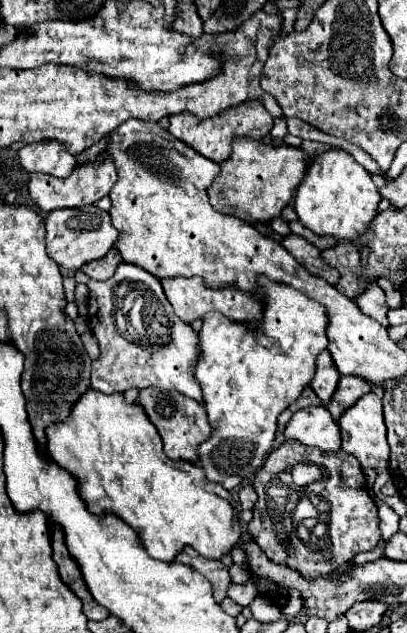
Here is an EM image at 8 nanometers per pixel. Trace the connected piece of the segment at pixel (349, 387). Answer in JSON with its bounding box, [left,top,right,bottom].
[327,377,371,419]

